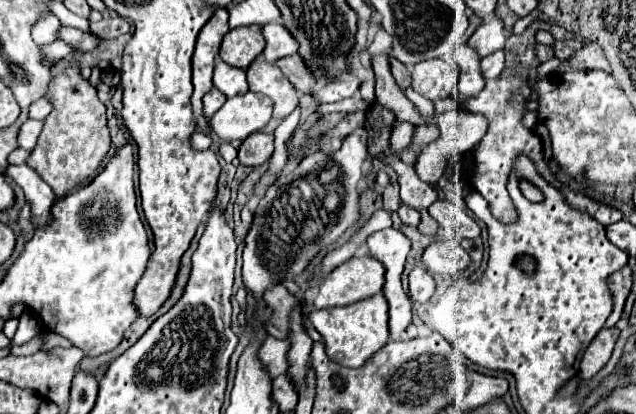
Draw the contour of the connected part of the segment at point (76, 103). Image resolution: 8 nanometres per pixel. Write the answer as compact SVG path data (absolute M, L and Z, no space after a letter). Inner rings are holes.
M62 26L58 32L58 40L74 48L72 60L66 62L62 76L54 76L50 80L46 98L52 102L52 112L44 120L44 128L26 160L26 166L40 174L40 178L54 190L56 200L62 200L64 196L68 196L70 190L96 176L104 156L112 148L112 142L110 130L106 126L106 106L98 100L94 86L80 76L78 66L78 56L94 50L98 46L98 38L78 28Z

